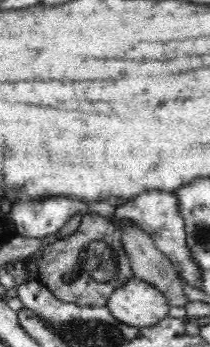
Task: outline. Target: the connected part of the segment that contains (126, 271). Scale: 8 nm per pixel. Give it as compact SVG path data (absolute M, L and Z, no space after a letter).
M95 212L82 217L80 226L73 235L59 238L41 250L42 256L35 262L37 273L59 300L107 306L111 293L120 284L134 277L131 262L120 241L120 231L116 229L114 222Z

